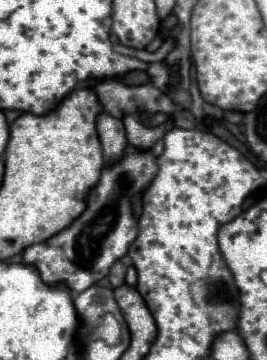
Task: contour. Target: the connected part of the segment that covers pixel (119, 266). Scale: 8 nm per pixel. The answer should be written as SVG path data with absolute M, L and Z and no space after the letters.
M117 261L111 269L109 269L109 281L113 287L119 287L125 283L125 271L127 271L127 265L123 261Z

